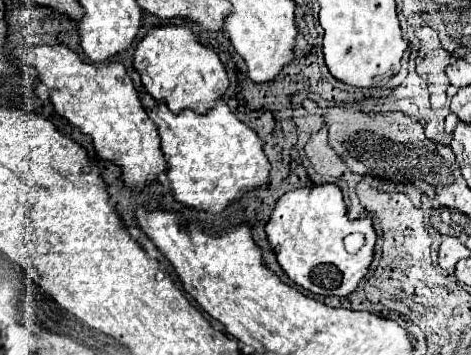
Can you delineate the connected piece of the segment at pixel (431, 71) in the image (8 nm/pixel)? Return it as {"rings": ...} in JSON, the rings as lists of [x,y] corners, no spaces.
{"rings":[[[421,26],[417,30],[417,38],[421,40],[419,56],[417,56],[417,74],[427,82],[431,94],[431,110],[441,110],[447,106],[447,88],[449,78],[445,68],[449,66],[451,54],[441,46],[439,36],[433,28]]]}

